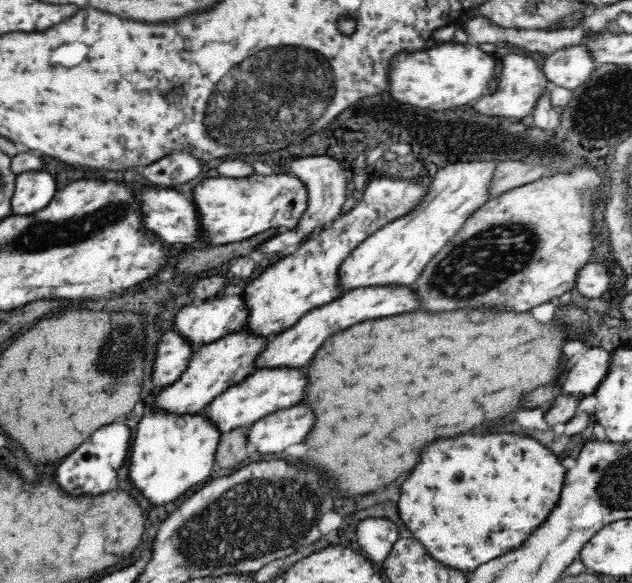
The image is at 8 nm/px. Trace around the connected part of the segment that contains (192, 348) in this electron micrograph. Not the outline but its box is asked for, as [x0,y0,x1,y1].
[152,329,197,387]

